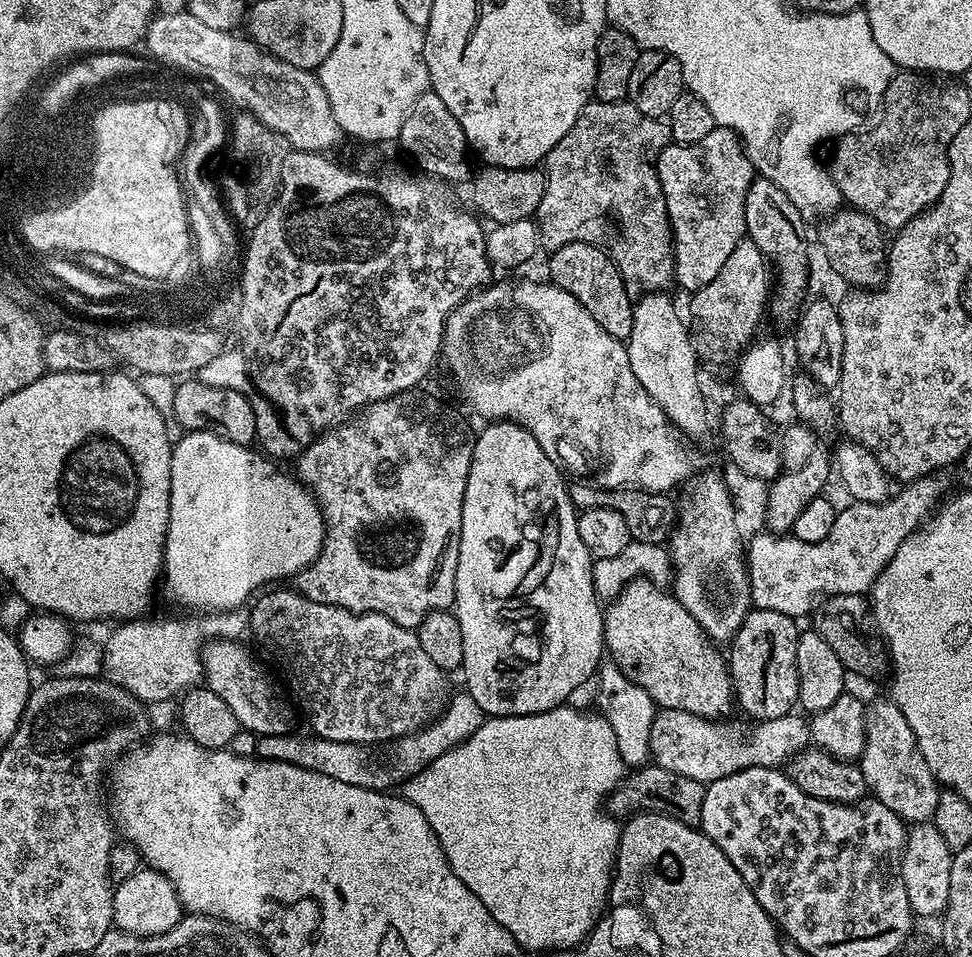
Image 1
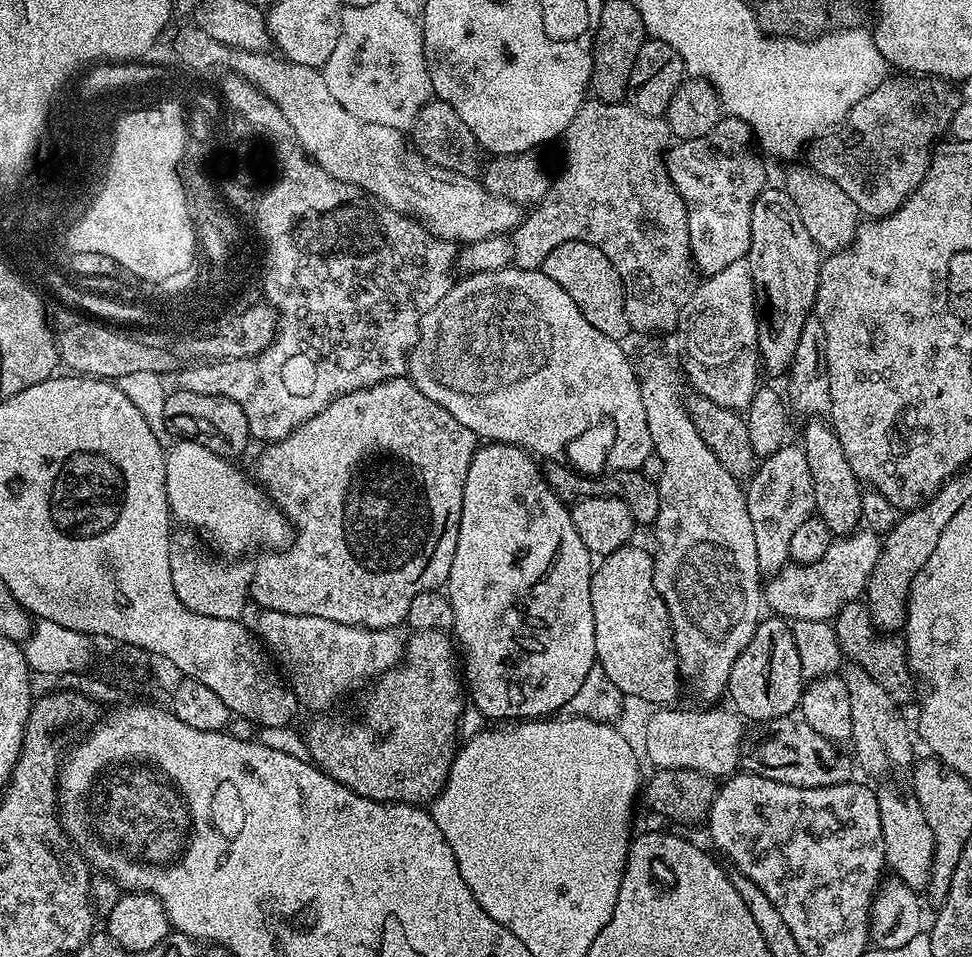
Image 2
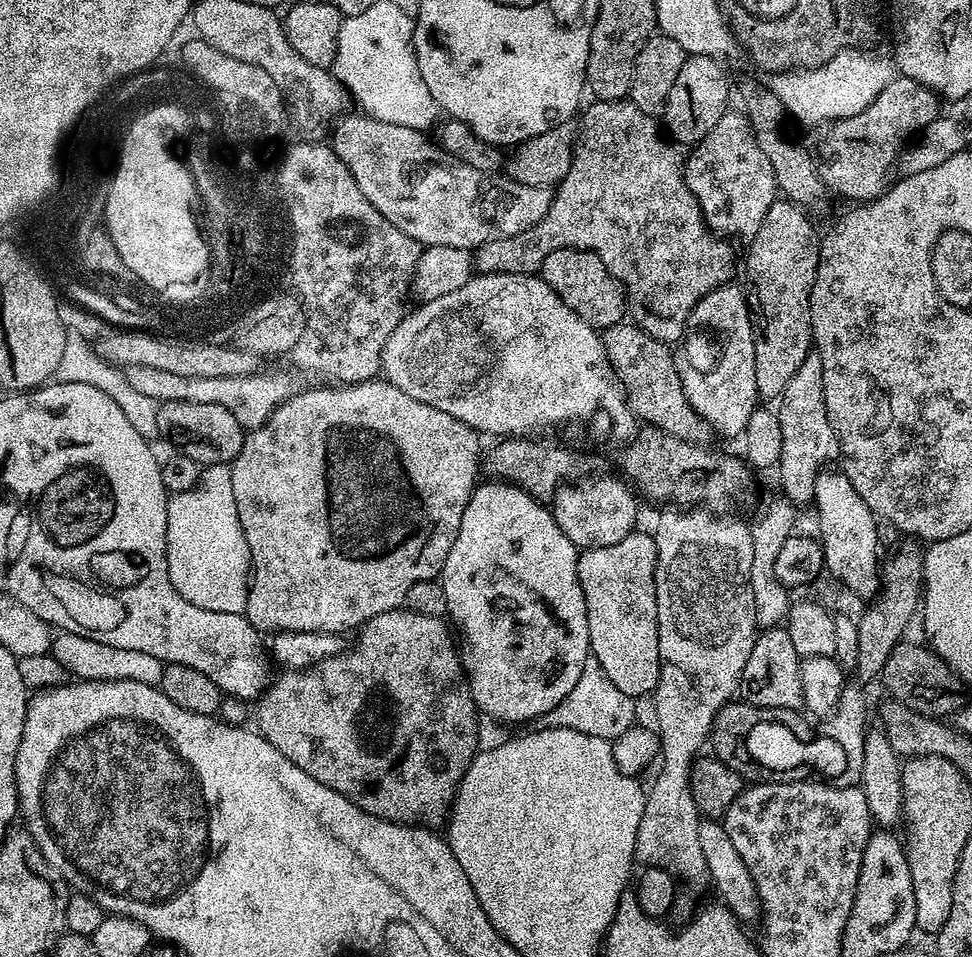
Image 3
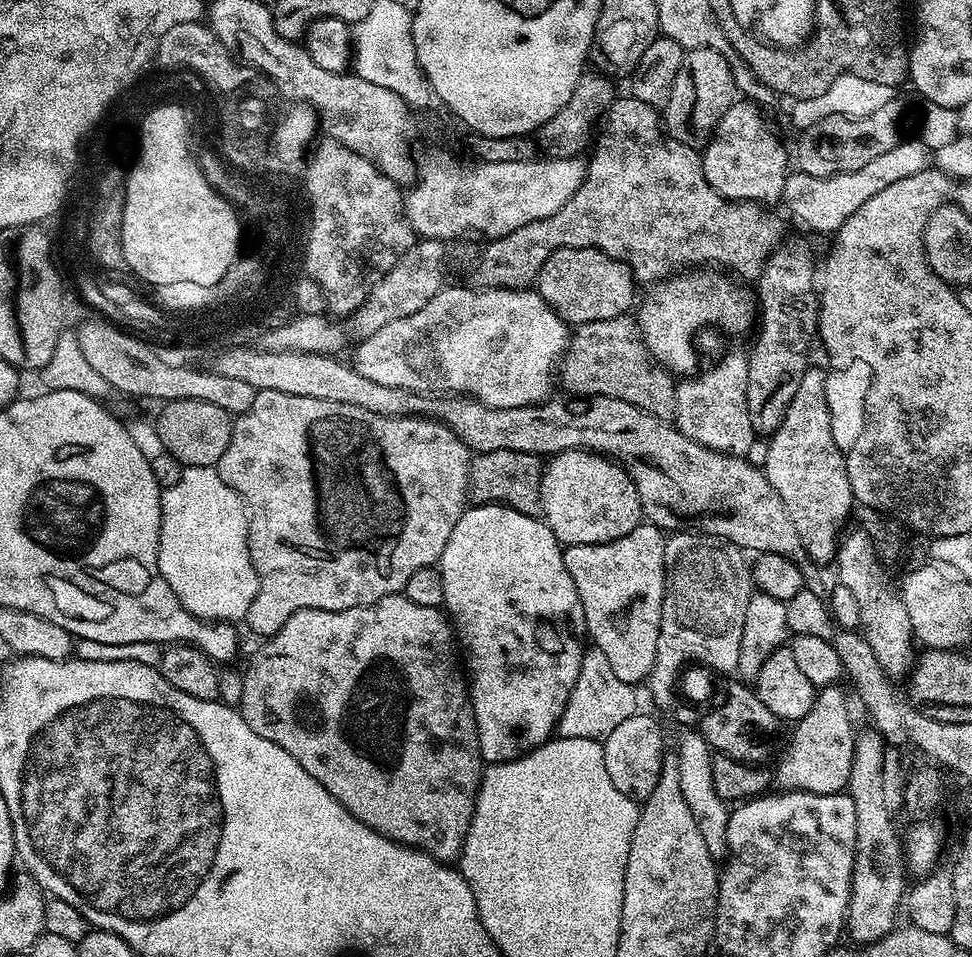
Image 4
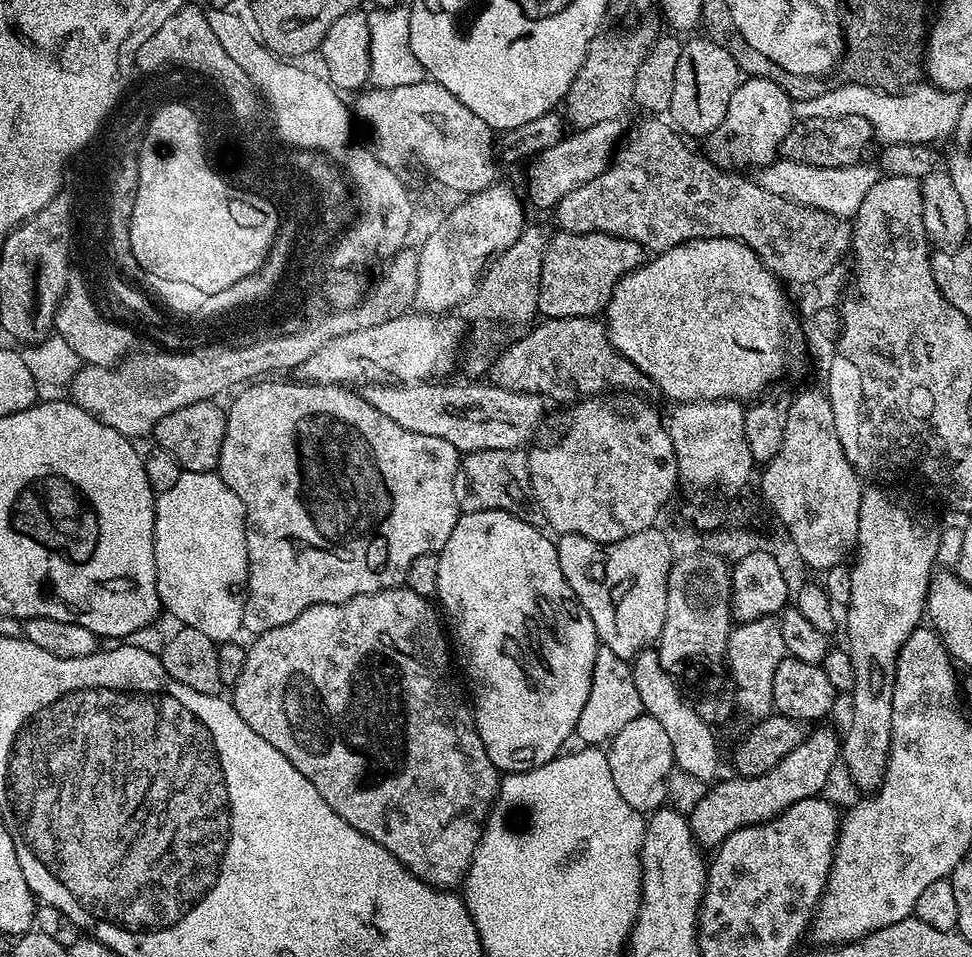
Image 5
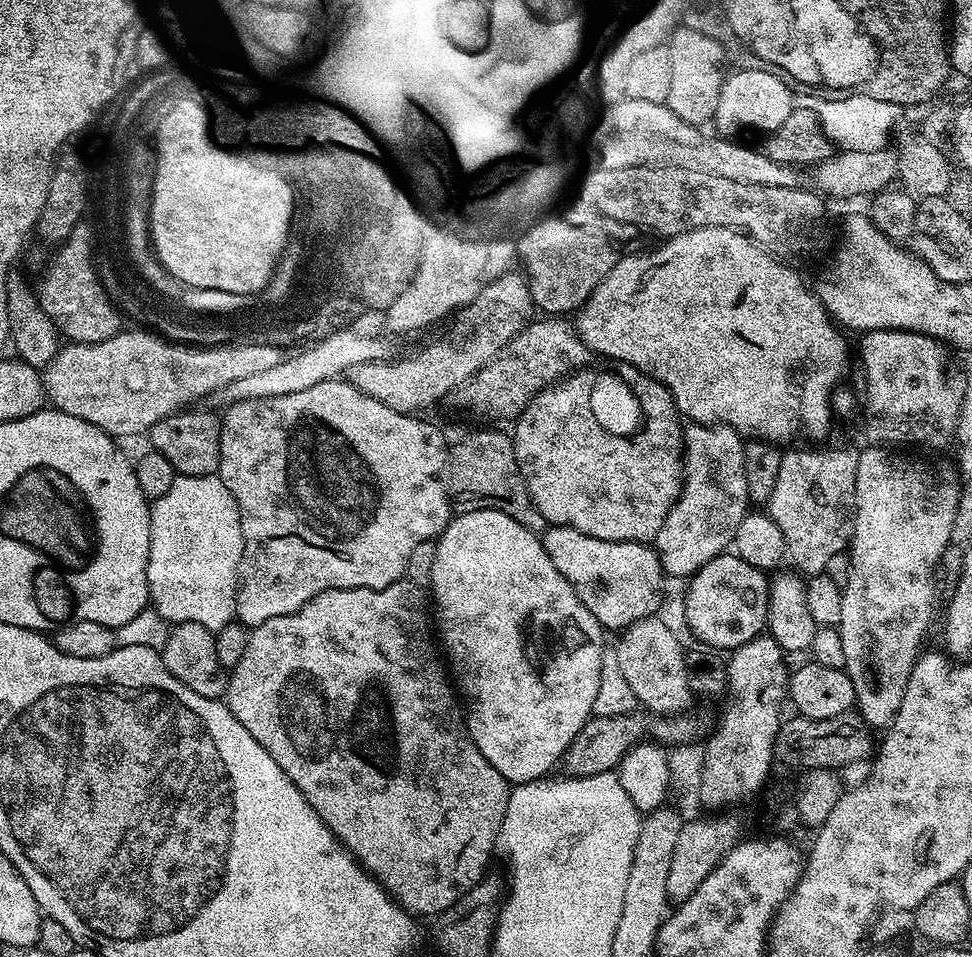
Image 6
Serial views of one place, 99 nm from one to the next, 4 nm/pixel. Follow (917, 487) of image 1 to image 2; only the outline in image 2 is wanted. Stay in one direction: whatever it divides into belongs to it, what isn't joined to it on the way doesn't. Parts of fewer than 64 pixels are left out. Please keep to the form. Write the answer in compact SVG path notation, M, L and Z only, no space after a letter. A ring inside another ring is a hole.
M857 530L846 536L833 539L832 545L818 558L818 562L809 564L787 563L784 567L771 573L762 588L762 600L773 608L777 617L789 622L794 620L827 620L831 621L852 600L860 600L865 595L868 579L880 557L882 540L877 533L869 530Z

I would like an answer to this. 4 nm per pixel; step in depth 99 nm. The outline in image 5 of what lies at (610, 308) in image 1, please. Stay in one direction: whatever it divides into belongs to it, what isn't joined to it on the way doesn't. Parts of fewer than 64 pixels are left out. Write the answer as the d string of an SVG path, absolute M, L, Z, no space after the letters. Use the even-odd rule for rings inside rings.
M565 231L556 235L560 236L553 235L544 251L538 294L539 315L549 320L579 316L599 317L608 307L625 267L623 264L632 256L633 245L615 236Z

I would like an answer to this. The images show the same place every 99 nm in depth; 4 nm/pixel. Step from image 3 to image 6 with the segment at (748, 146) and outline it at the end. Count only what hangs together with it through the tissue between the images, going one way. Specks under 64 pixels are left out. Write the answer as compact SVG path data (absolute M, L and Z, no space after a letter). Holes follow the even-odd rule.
M740 66L736 73L729 75L724 81L722 98L718 102L715 127L725 137L732 138L736 132L744 132L749 128L752 132L767 134L781 128L792 116L798 106L797 101L792 101L794 90L778 74L770 74L766 70Z

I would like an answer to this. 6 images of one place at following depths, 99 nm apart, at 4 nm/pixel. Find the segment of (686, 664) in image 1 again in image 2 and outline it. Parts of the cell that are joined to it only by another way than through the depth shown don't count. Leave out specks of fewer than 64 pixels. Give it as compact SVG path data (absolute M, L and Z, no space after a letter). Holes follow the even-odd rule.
M629 542L595 565L590 582L594 606L596 662L625 697L645 700L652 706L672 706L680 696L680 663L672 646L672 627L666 602L654 586L654 556Z

